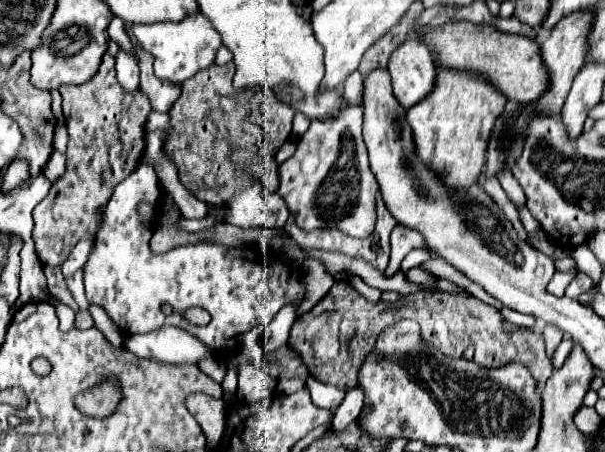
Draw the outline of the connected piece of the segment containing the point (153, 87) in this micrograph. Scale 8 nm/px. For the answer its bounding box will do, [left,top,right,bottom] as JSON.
[125,24,181,112]

